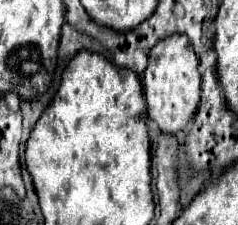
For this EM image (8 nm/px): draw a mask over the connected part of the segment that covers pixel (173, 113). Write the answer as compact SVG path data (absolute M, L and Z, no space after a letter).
M172 35L158 41L150 55L144 71L144 97L148 105L148 117L158 123L158 129L168 135L182 131L194 117L200 105L200 73L198 55L194 53L186 35Z

